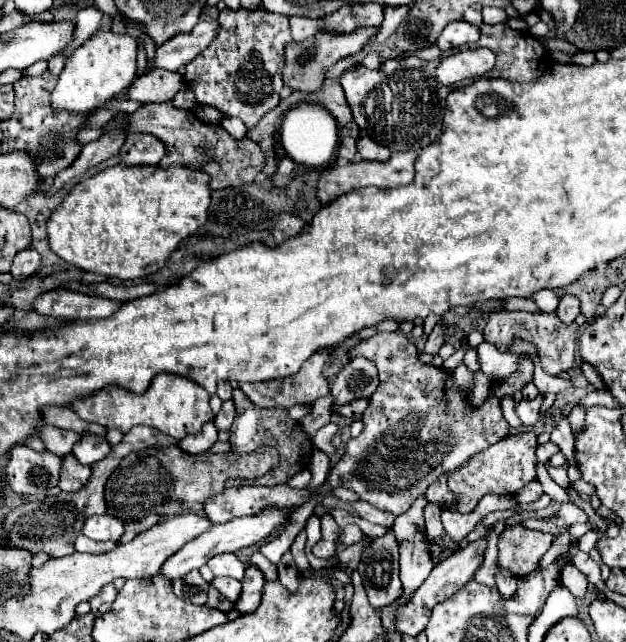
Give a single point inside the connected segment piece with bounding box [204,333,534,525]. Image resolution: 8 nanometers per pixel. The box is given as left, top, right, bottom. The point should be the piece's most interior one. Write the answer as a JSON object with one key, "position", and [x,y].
{"position":[419,425]}

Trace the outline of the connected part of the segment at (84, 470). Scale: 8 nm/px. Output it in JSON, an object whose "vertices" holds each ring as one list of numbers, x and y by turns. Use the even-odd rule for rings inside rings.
{"vertices":[[74,455,62,459,62,475,58,487,62,491,78,491,90,477,90,465,82,465]]}

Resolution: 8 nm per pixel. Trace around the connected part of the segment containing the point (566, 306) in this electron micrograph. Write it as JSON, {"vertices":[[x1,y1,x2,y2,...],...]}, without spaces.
{"vertices":[[564,295,556,309,556,315,562,319,562,323,570,325,578,313,580,313,580,301,574,295]]}

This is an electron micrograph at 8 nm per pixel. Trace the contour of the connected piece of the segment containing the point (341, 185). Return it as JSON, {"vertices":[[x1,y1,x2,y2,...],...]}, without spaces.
{"vertices":[[404,151,404,153,394,153,388,161,376,163,376,161,356,161,356,163,338,163,334,167,328,167,328,171,320,177,318,187,316,187,316,197,320,203,328,203,334,197,348,193,352,189,376,185,376,187,402,187,414,179,414,161,416,153,414,151]]}

